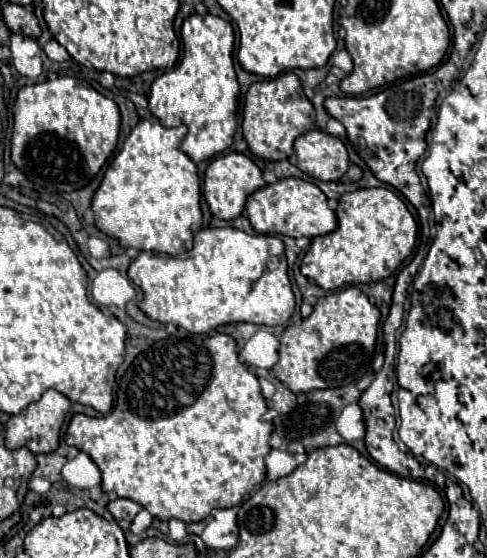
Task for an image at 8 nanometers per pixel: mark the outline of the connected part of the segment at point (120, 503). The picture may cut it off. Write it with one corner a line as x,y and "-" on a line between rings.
116,498
116,500
110,500
106,508
108,508
108,512
112,514
112,518
114,518
116,522
122,522
122,524
130,522
130,520
142,510
140,504
136,504
134,500
128,500
128,498

